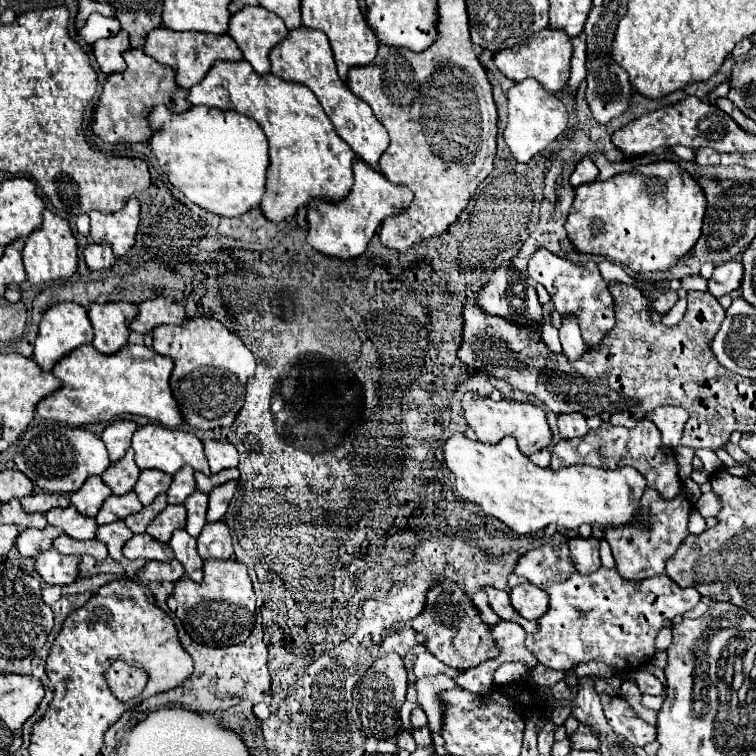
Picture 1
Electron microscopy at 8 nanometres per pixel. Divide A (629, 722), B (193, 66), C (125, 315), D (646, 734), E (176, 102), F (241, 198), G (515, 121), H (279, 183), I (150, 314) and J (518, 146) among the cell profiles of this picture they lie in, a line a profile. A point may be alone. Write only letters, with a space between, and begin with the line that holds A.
A D
B
C
E
F
G J
H
I

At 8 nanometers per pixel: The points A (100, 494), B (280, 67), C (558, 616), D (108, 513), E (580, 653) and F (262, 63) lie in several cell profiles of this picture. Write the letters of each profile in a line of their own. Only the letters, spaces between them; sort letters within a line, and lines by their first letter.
A
B
C E
D
F

